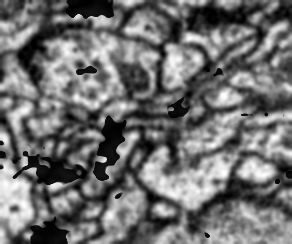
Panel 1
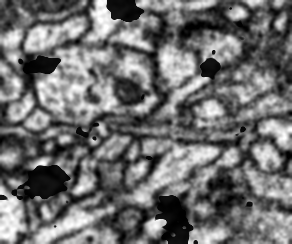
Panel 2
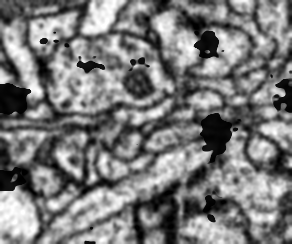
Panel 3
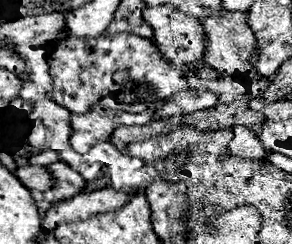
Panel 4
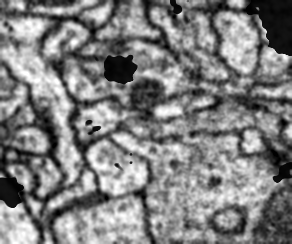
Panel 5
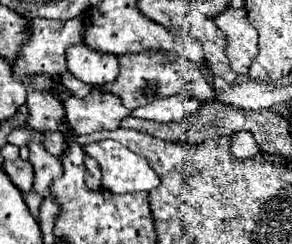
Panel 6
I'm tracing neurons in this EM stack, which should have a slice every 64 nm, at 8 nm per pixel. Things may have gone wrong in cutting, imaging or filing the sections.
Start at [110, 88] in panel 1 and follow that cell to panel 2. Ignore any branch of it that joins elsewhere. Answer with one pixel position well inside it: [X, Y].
[78, 84]

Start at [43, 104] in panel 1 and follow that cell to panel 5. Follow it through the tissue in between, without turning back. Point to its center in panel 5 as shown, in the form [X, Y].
[25, 117]

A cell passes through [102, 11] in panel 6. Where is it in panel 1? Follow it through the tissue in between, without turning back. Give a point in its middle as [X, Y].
[148, 25]

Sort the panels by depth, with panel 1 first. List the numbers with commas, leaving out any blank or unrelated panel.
1, 2, 3, 4, 5, 6

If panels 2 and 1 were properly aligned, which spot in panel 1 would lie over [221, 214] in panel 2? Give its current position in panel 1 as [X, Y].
[212, 223]

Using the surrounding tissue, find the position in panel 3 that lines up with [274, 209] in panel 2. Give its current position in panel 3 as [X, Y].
[265, 217]

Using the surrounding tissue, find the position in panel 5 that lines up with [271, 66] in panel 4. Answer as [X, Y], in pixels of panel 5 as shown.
[276, 67]

